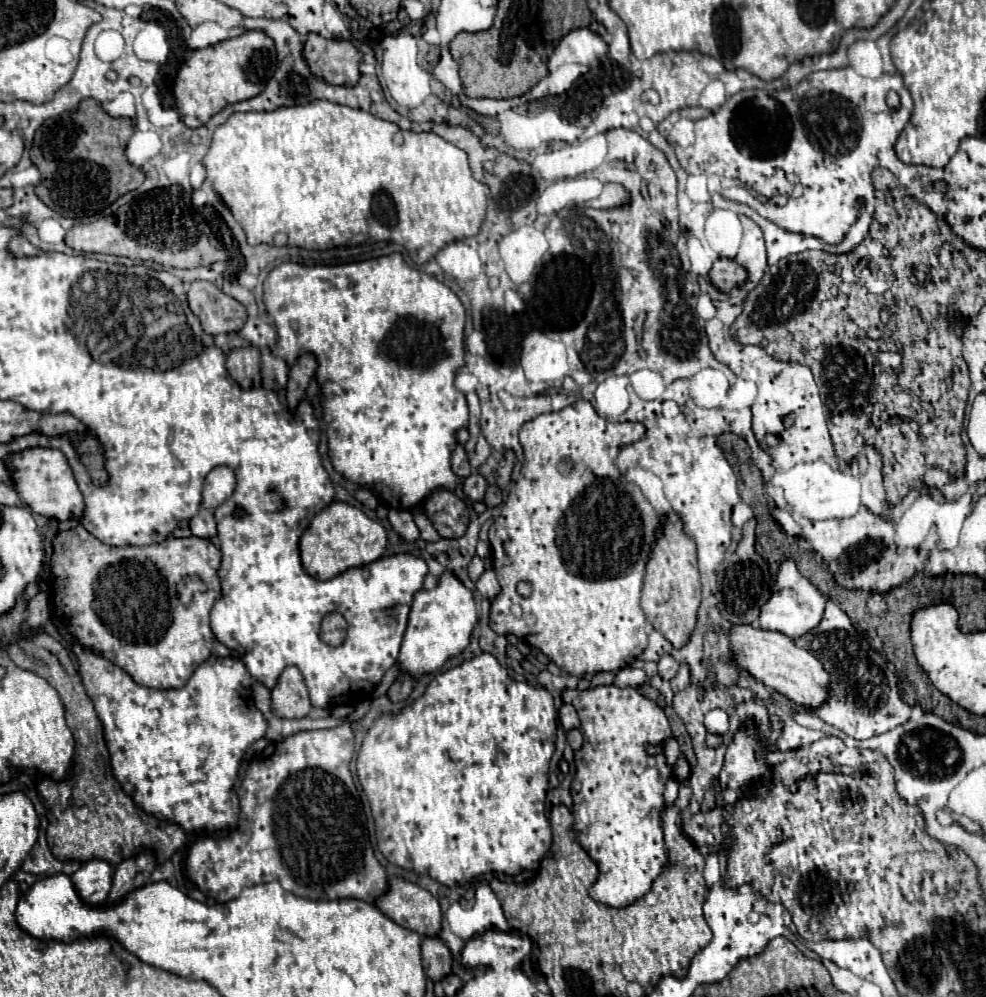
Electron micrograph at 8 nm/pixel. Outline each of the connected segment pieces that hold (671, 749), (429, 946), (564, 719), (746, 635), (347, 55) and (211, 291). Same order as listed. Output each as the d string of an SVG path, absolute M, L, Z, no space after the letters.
M674 737L666 739L666 741L662 743L662 747L658 747L658 751L666 755L666 761L668 761L668 765L674 765L674 763L678 761L678 757L682 755L682 753L680 753L680 745L676 743L676 739L674 739Z
M440 937L422 939L422 963L424 963L426 975L432 981L440 981L450 973L450 967L452 967L450 949L442 943Z
M563 704L560 713L558 713L558 717L560 717L560 723L562 723L562 727L564 727L566 731L580 727L578 714L571 704Z
M734 625L730 629L730 645L734 651L728 657L734 659L738 667L746 669L752 677L762 681L766 687L782 693L796 705L816 709L828 699L828 689L832 681L830 673L814 655L810 655L806 649L796 647L790 637L776 631L752 629L750 625Z
M310 33L302 51L310 71L330 85L356 85L360 77L360 53L348 41L324 39L318 33Z
M210 281L190 283L188 305L210 335L240 331L248 317L244 305L222 293Z

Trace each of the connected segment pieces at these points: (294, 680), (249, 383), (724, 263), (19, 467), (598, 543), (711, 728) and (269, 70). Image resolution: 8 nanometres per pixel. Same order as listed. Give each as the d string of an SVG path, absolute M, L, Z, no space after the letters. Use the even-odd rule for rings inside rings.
M294 665L286 667L272 689L272 713L282 719L300 719L306 717L310 709L312 703L302 673Z
M240 347L226 355L226 369L242 389L260 387L260 351L256 347Z
M720 257L712 269L710 269L710 283L722 291L722 293L730 293L734 287L740 287L746 281L746 271L734 261L734 259L726 259Z
M46 447L24 449L18 453L10 453L6 457L6 467L10 471L12 489L18 493L20 501L24 501L34 513L44 517L54 517L58 521L82 519L84 499L62 451Z
M584 399L556 413L544 413L526 421L520 429L520 445L524 451L520 479L504 501L498 523L494 521L490 527L494 571L502 585L502 593L492 601L490 609L492 629L500 635L512 633L528 645L538 647L570 675L618 671L620 667L632 665L648 645L640 591L662 517L642 491L628 483L616 467L620 447L640 441L644 433L646 427L642 423L612 423L602 419ZM546 573L554 575L554 579L544 579L542 575ZM520 581L532 585L530 597L516 593Z
M712 709L704 717L704 725L708 733L724 735L728 731L728 713L722 709Z
M246 31L238 37L194 51L194 55L180 67L174 79L174 99L180 119L190 129L202 127L226 105L256 97L266 87L274 71L276 47L274 41L262 31Z

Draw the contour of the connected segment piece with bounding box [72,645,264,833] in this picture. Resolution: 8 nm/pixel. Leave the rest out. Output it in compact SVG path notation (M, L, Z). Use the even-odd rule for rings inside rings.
M74 645L74 655L80 663L80 677L88 697L94 703L98 719L102 721L106 747L110 753L110 767L124 793L134 797L134 803L162 821L174 821L186 833L236 829L240 805L234 791L238 779L240 759L246 749L264 737L264 717L250 703L252 677L238 657L210 655L180 689L152 689L138 685L128 673L96 653Z

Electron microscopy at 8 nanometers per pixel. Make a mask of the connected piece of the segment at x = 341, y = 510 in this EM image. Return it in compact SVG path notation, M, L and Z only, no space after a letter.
M330 503L322 513L318 513L306 531L300 537L300 561L304 571L320 581L328 581L346 569L362 567L366 563L372 563L380 559L386 551L388 537L384 527L366 517L360 509L348 505L348 503Z

